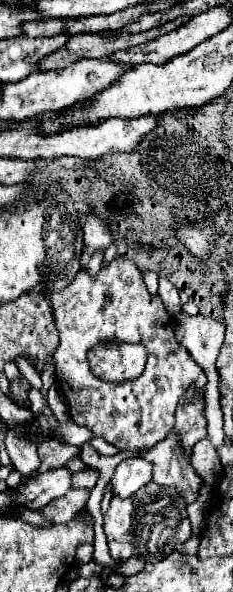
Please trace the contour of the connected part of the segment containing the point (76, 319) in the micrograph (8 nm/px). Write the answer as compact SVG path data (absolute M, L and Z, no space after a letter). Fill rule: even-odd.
M115 257L111 263L105 263L97 275L79 269L63 291L47 293L61 337L59 349L55 351L57 383L71 419L77 425L89 427L95 437L103 437L119 451L143 449L161 441L163 435L173 429L179 397L185 395L191 385L203 389L207 377L189 351L175 339L173 317L165 311L161 297L147 291L137 265L129 259ZM105 339L145 345L149 357L143 375L123 383L95 379L89 369L87 351Z

